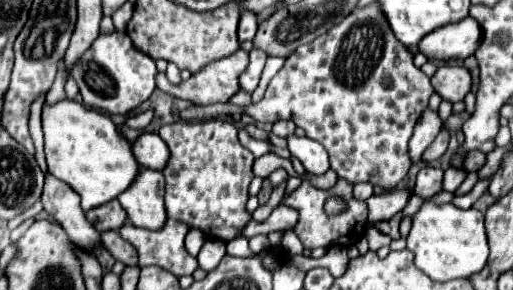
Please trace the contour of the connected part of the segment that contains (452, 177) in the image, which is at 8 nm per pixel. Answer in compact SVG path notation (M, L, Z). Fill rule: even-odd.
M447 168L445 170L445 176L443 176L443 188L441 190L445 190L445 192L455 192L459 186L461 186L461 182L465 180L465 172L463 170L453 170L453 168Z

